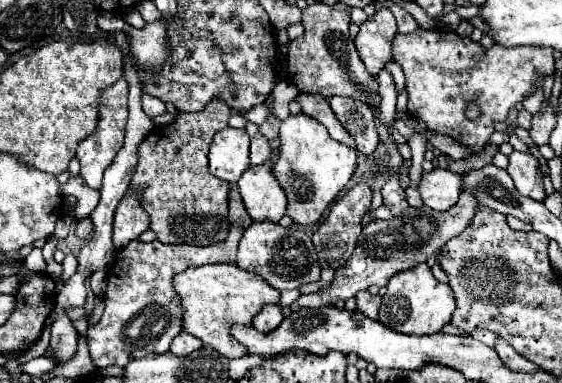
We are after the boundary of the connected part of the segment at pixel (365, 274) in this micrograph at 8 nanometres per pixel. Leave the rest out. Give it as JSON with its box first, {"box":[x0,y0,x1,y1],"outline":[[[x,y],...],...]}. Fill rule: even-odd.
{"box":[292,192,478,310],"outline":[[[462,192],[458,198],[458,204],[446,212],[436,212],[426,206],[420,208],[406,208],[400,216],[394,216],[392,220],[372,220],[366,224],[362,230],[358,244],[346,262],[346,266],[338,268],[334,274],[334,280],[326,292],[318,294],[308,294],[300,296],[294,304],[292,310],[302,310],[302,308],[322,308],[322,306],[334,306],[336,300],[348,300],[354,298],[356,292],[368,290],[368,286],[386,286],[388,280],[404,270],[410,270],[422,262],[426,262],[434,252],[438,252],[450,238],[458,236],[472,220],[474,212],[478,210],[478,204],[468,192]]]}

